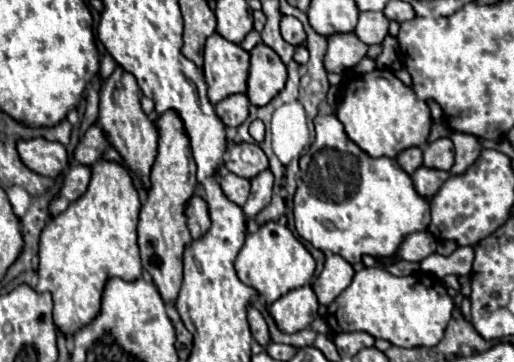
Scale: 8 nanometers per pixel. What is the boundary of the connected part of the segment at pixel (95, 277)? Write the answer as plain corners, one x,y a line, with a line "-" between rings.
100,158
90,166
92,178
88,190
74,200
66,212
48,222
40,236
38,292
52,292
54,324
64,334
74,334
88,324
100,310
104,282
110,276
136,280
142,274
136,228
140,214
140,196
130,172
114,162

